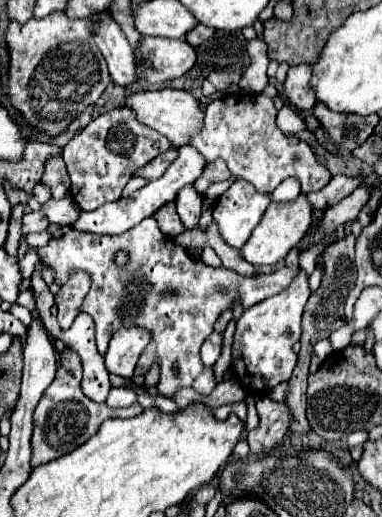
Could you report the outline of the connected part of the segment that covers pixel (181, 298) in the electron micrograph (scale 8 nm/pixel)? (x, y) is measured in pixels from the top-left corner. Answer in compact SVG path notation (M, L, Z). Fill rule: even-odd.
M144 218L138 226L130 228L128 232L124 232L120 236L94 236L94 234L82 234L82 232L66 230L62 238L58 238L58 240L52 238L46 246L38 248L38 256L46 262L48 268L54 270L54 282L58 285L65 284L70 276L70 270L80 270L82 268L90 274L92 288L82 302L82 312L90 314L94 324L96 324L96 348L102 356L104 356L104 350L108 350L108 340L122 326L144 326L152 334L152 340L148 344L148 348L144 350L144 354L138 360L134 376L144 376L150 370L150 366L156 364L160 368L158 392L166 398L172 398L178 392L178 388L184 388L184 386L192 386L200 394L210 394L216 388L214 372L212 372L212 368L202 366L198 352L200 352L202 342L212 334L214 322L218 320L218 316L224 310L234 308L236 302L240 302L244 308L250 308L250 306L282 292L286 286L290 286L290 282L294 280L294 274L298 274L298 270L282 268L282 270L276 270L276 272L266 274L266 276L246 278L246 276L240 276L234 270L224 268L224 266L212 268L212 266L208 266L200 260L192 260L190 254L186 252L186 248L182 248L174 242L166 242L166 238L158 230L158 224L154 222L154 218ZM120 250L128 252L128 262L126 262L124 268L116 266L116 262L114 262L114 256ZM216 286L224 286L226 292L216 292ZM174 362L180 368L178 374L174 374L170 370Z

